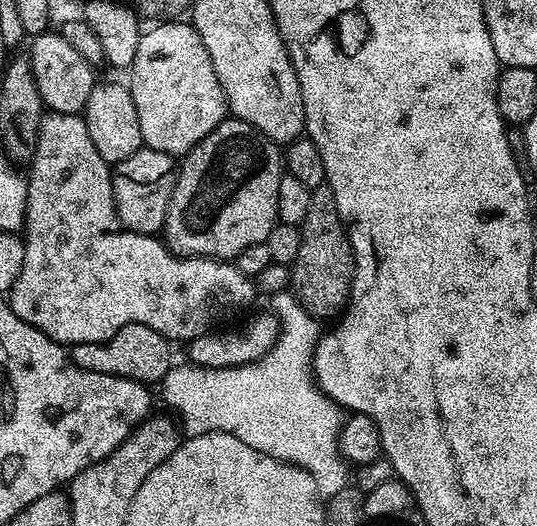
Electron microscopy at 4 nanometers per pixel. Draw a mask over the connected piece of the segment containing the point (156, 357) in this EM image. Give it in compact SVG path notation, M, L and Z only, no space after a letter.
M129 324L104 344L76 344L69 349L69 354L84 370L103 372L113 376L123 376L129 380L135 380L147 386L154 386L166 377L166 372L172 366L170 360L171 341L166 340L156 330L152 330L143 324Z

